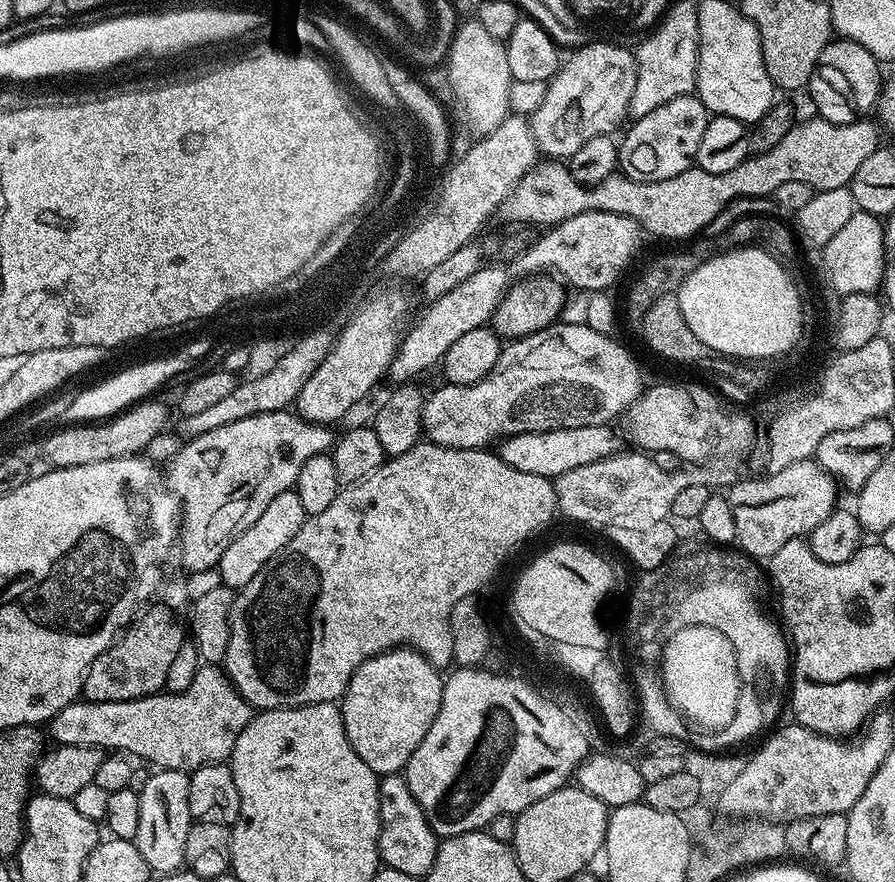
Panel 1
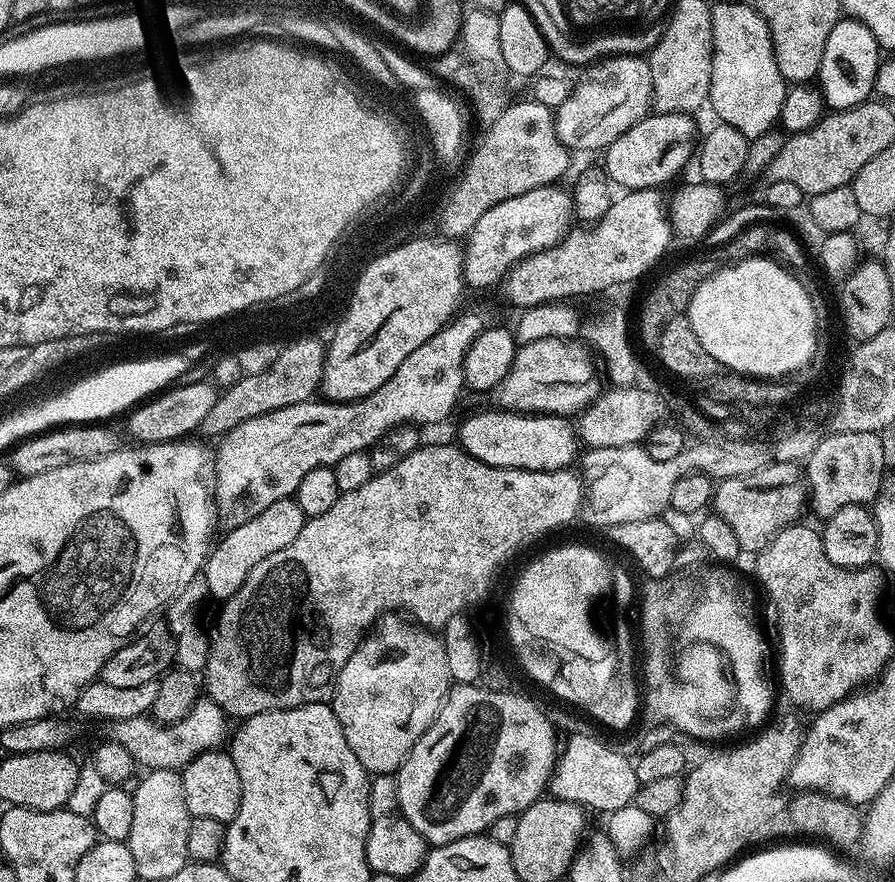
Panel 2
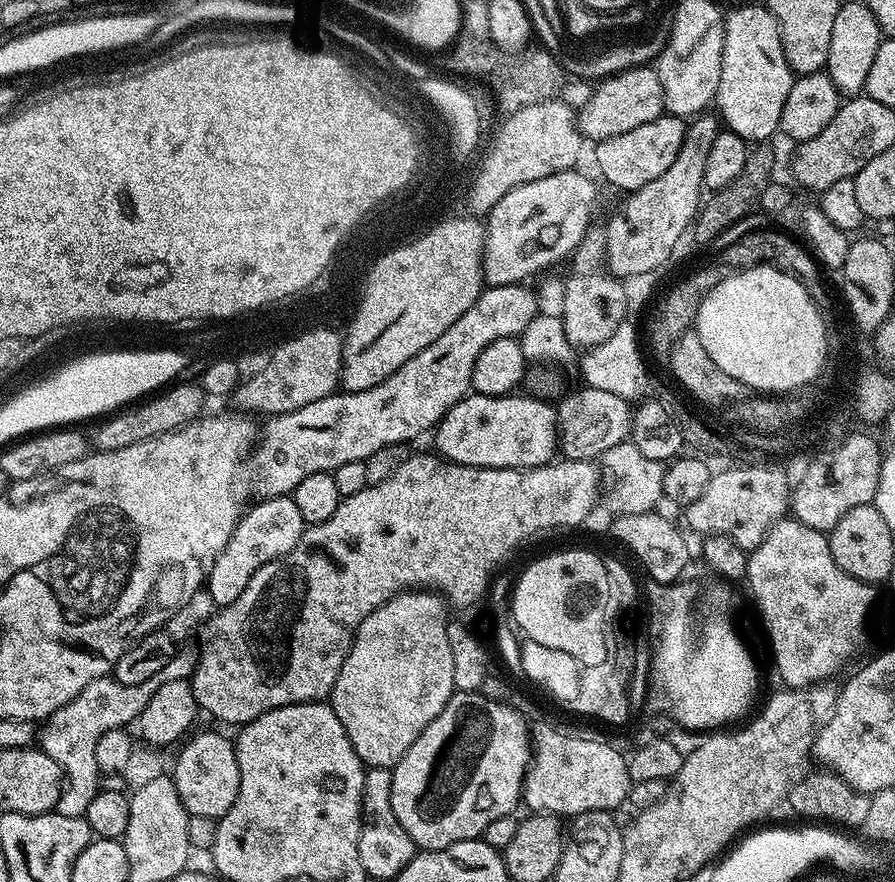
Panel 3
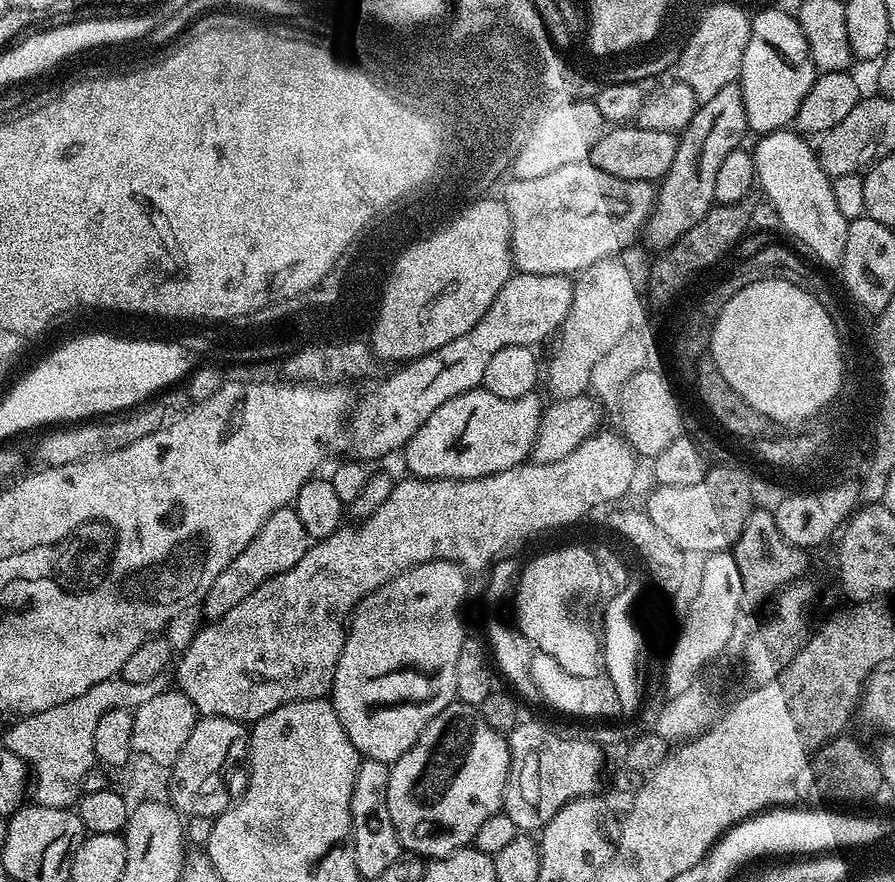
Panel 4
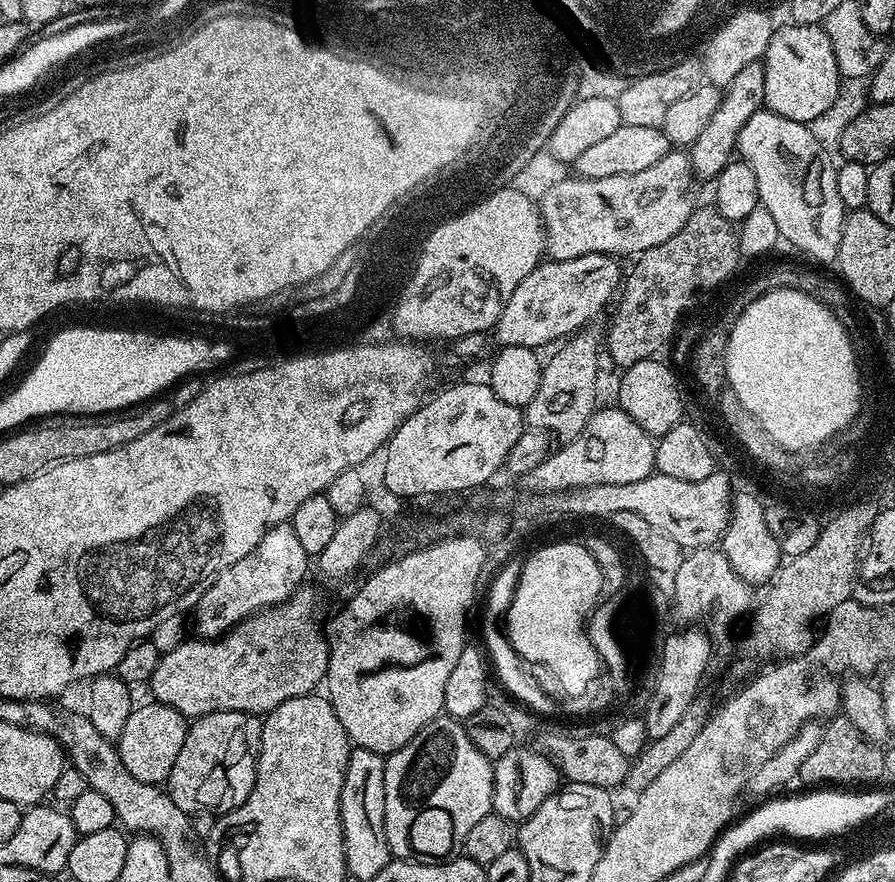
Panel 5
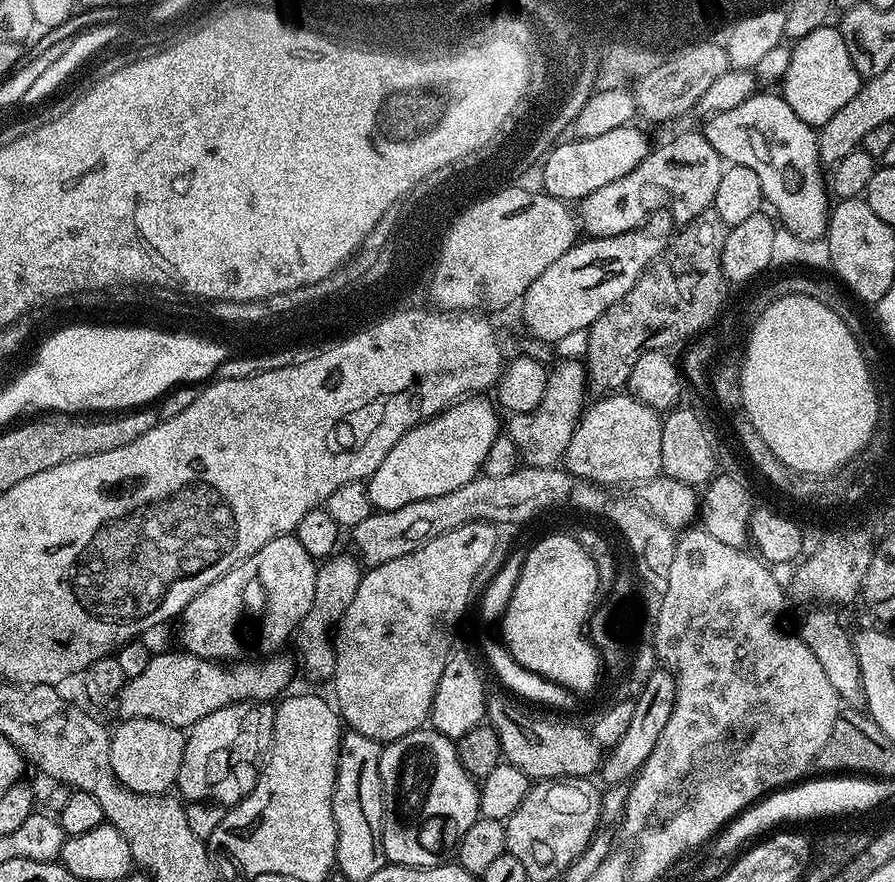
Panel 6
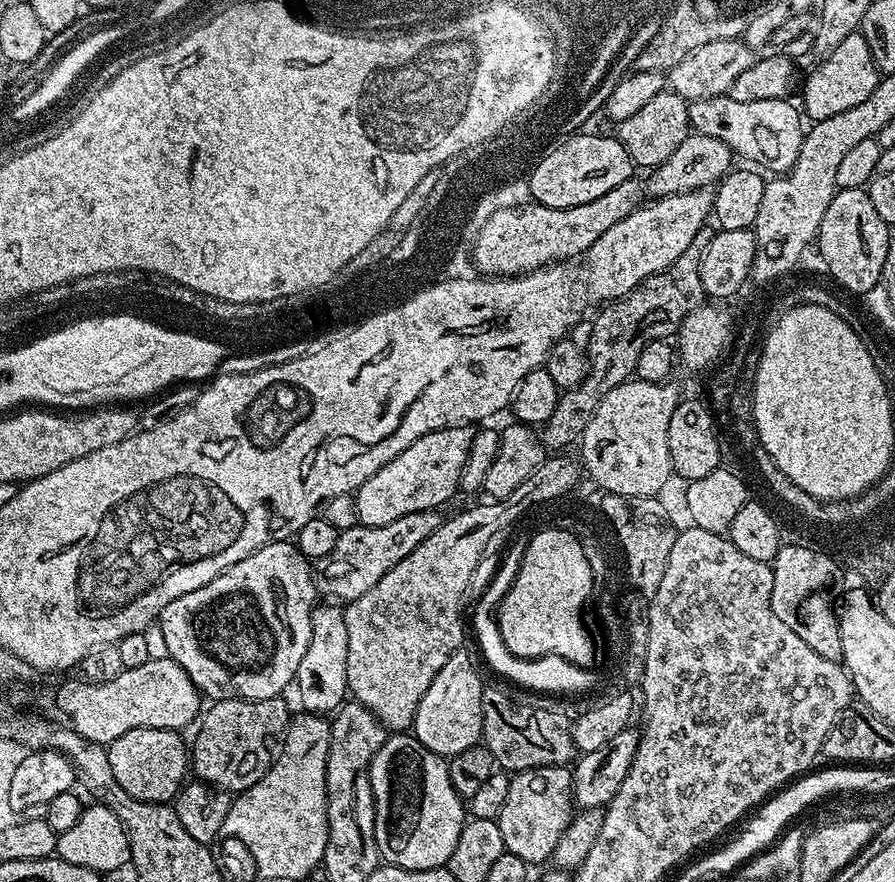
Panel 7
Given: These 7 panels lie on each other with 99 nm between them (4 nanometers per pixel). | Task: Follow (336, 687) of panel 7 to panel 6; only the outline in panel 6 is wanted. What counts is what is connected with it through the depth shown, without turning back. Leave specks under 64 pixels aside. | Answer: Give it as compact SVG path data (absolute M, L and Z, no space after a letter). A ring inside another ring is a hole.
M333 555L318 567L315 578L314 598L298 629L302 662L308 679L314 682L329 681L336 665L335 630L357 594L362 570L353 556Z

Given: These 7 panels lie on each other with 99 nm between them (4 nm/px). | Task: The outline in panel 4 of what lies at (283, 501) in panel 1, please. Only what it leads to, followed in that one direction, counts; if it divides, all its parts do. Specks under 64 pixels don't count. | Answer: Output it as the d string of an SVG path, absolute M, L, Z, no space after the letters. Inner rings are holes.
M295 507L274 510L274 514L270 514L270 518L266 518L266 522L258 530L258 534L254 534L250 546L246 546L246 550L242 550L242 554L238 554L238 558L234 558L234 562L230 562L230 566L226 566L226 570L222 570L218 578L214 578L214 586L210 586L202 601L203 615L209 621L222 618L226 610L234 610L234 606L238 606L242 598L258 590L262 582L290 570L290 566L294 566L294 562L298 562L298 558L306 554L309 546L308 535Z

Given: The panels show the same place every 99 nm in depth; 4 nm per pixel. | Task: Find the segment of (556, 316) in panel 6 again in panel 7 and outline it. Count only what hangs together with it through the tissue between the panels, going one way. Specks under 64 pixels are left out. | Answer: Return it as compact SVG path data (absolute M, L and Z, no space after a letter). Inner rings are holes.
M699 188L693 192L679 192L657 196L641 203L639 208L622 222L610 226L594 246L582 257L584 272L588 275L588 292L599 302L619 300L634 290L646 278L666 270L688 248L697 243L700 227L712 216L712 188Z

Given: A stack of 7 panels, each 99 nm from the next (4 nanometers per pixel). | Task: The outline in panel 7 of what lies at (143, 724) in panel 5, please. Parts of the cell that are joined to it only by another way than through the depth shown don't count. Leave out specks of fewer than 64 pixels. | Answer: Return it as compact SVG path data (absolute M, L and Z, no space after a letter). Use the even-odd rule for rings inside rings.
M139 728L126 730L122 738L107 745L110 770L118 778L118 786L135 800L151 804L167 804L175 801L177 792L190 772L190 748L175 728Z

